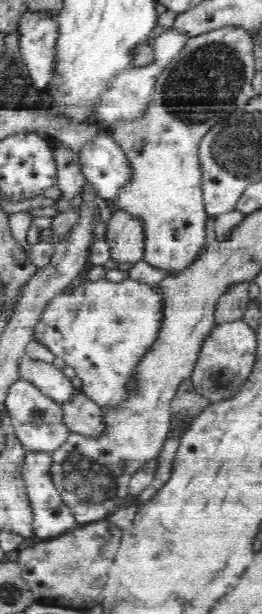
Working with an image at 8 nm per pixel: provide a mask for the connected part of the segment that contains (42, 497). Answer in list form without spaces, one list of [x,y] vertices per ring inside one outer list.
[[[27,450],[24,456],[24,463],[21,467],[22,480],[25,483],[26,496],[32,509],[32,529],[33,537],[48,541],[55,538],[63,537],[79,525],[74,521],[73,516],[69,513],[69,508],[61,502],[53,480],[49,475],[52,458],[50,452],[30,451]]]

